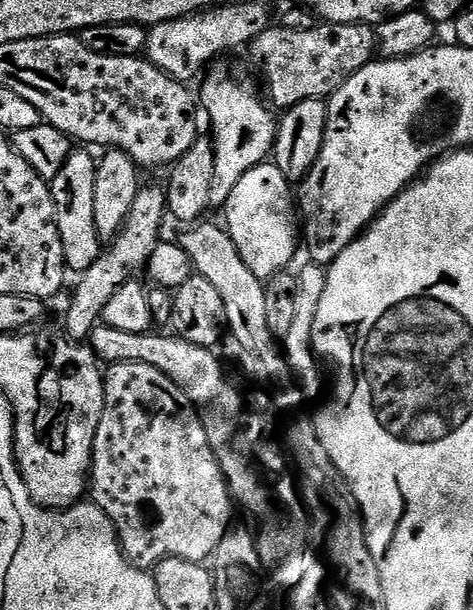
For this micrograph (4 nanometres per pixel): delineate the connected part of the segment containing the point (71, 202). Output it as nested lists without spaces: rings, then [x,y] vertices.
[[[71,151],[68,162],[60,166],[60,174],[56,174],[53,180],[49,181],[50,193],[56,206],[60,242],[64,246],[66,267],[74,274],[87,271],[104,249],[103,241],[96,230],[95,198],[92,194],[96,190],[98,160],[90,153],[93,151],[82,151],[86,152]]]

